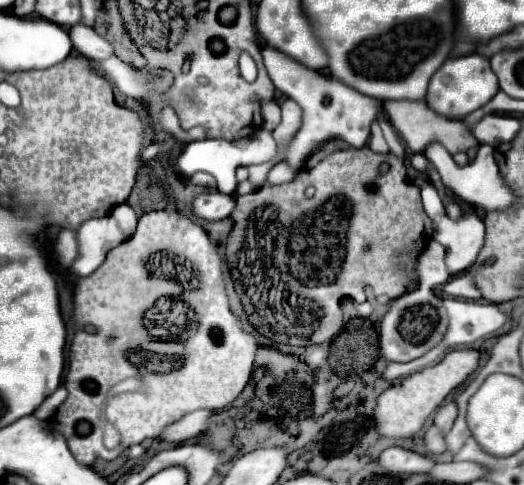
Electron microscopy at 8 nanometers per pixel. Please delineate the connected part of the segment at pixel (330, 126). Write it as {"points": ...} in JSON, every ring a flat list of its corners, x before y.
{"points":[[269,46,263,48,263,60,265,68,269,72,271,82,279,92,293,98,303,108,303,122,297,134,291,138,287,146,283,146,283,162,289,164,293,170,301,170,307,162,307,158,319,150,323,144,331,140,345,140,353,148,365,146,369,138,371,122,377,118,381,100,363,96,357,90,351,90,349,86,343,86,343,82,335,82,335,78,307,70,299,66,295,60,287,58,285,54,279,54,277,50,271,50]]}

